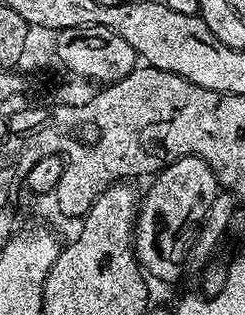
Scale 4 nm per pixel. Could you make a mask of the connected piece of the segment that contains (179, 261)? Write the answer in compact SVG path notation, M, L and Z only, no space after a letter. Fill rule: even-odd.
M199 157L177 159L152 181L155 182L148 187L147 194L142 194L139 215L135 219L135 256L152 278L155 276L159 281L175 281L183 273L183 264L188 264L191 249L195 246L195 236L199 234L199 226L203 224L209 207L213 207L213 199L220 193L221 186L209 163Z

